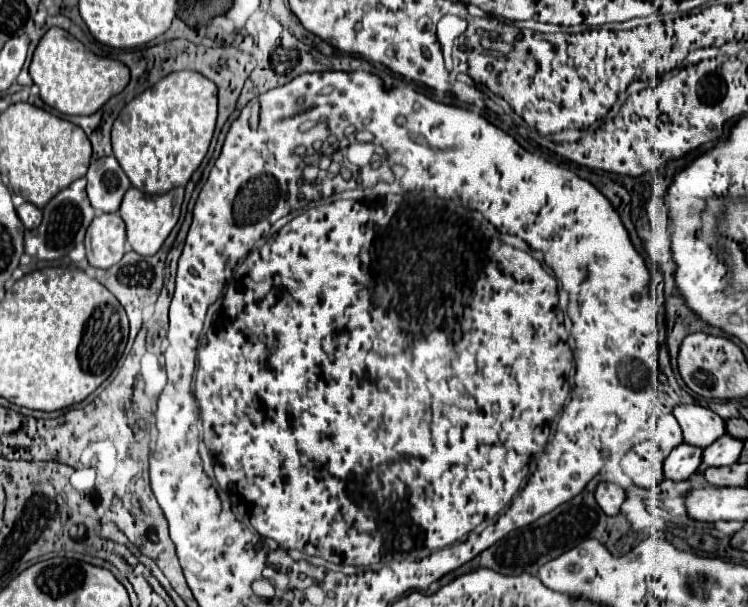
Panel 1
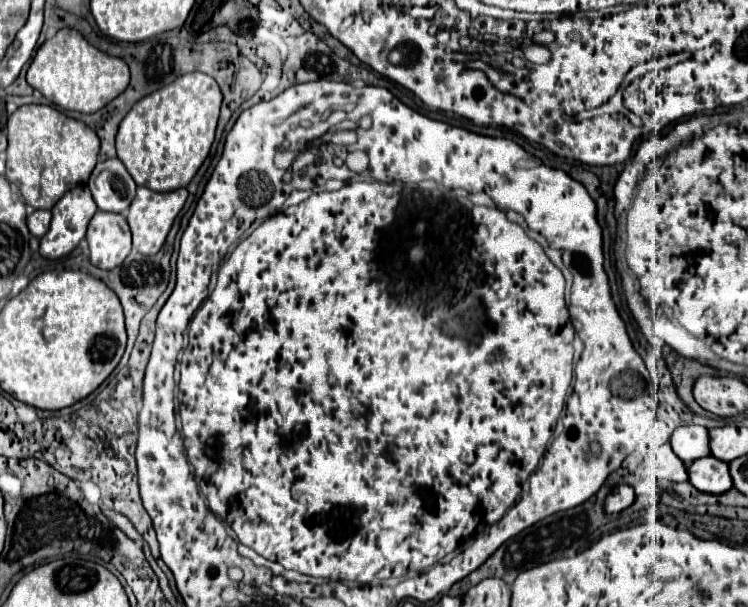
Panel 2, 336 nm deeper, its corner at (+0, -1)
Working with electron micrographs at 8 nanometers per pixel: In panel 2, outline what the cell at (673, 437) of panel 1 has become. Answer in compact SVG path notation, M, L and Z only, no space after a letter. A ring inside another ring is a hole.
M696 424L680 426L670 436L670 446L672 446L674 454L680 460L690 464L692 460L710 454L710 448L708 448L708 430L704 426L696 426Z

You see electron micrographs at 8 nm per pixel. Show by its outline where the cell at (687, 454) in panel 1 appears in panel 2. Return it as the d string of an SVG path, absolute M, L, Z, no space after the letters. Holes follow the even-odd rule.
M714 456L694 460L688 466L688 480L696 490L708 494L722 494L732 488L728 464Z

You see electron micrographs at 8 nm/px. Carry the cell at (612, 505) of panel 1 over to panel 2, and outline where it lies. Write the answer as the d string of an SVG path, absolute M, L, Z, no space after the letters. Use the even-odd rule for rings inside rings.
M620 484L620 486L612 488L612 492L606 496L606 500L604 500L604 512L606 512L606 514L622 512L622 510L626 510L632 502L634 502L634 490L632 490L632 486Z

